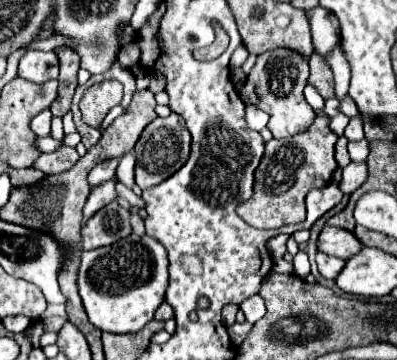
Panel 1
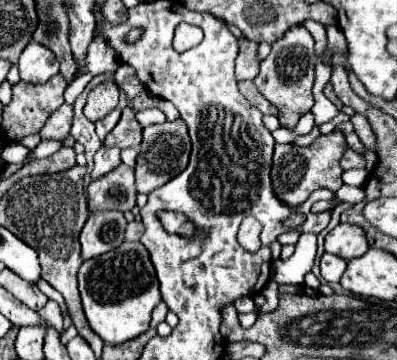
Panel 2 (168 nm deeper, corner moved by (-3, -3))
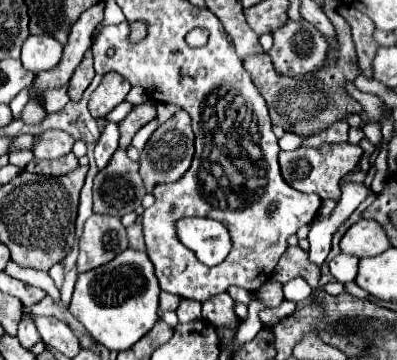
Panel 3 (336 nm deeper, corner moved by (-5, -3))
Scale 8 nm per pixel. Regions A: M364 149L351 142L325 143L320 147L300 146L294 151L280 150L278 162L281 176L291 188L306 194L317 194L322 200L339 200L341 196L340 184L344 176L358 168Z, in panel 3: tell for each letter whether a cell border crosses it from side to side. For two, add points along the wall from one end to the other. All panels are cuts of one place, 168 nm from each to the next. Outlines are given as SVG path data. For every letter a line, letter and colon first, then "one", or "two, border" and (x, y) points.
A: one

